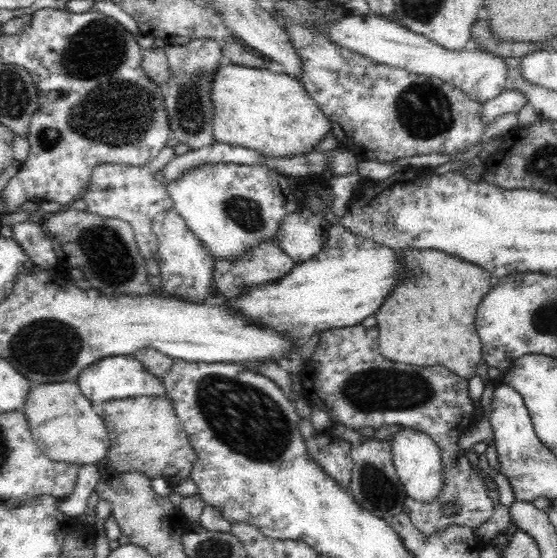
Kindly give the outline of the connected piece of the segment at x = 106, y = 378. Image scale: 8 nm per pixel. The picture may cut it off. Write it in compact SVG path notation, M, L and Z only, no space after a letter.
M117 355L100 359L82 370L77 382L82 395L92 403L106 403L112 399L126 399L140 396L166 396L163 380L148 373L144 366L132 355Z

